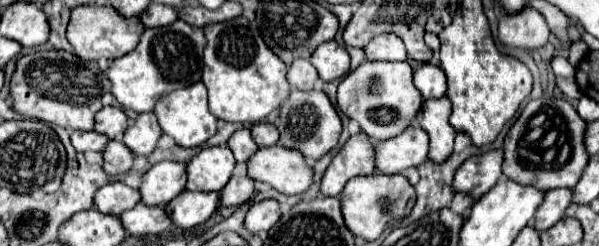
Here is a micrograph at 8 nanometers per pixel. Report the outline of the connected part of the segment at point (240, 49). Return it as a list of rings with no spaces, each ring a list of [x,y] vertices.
[[[243,19],[203,27],[207,45],[203,57],[203,85],[209,93],[209,111],[221,121],[259,123],[289,97],[287,65],[271,53],[257,29]]]

